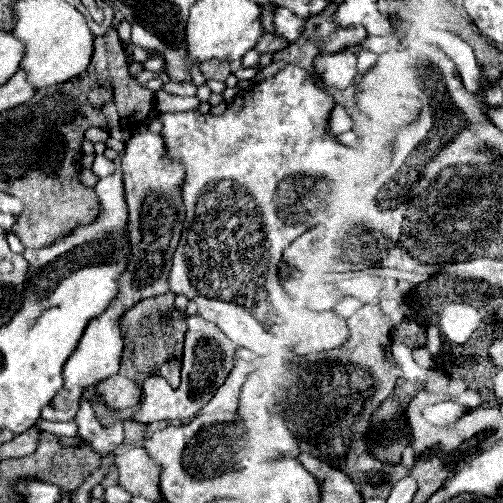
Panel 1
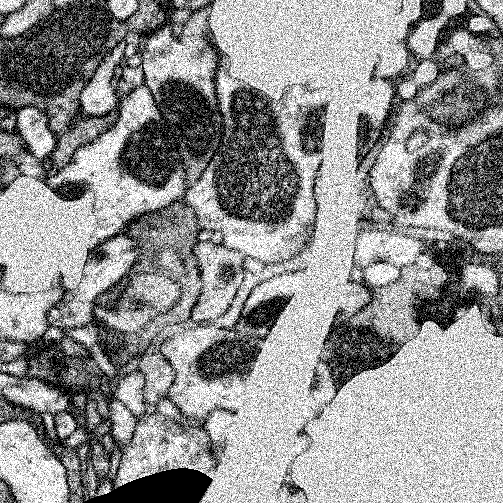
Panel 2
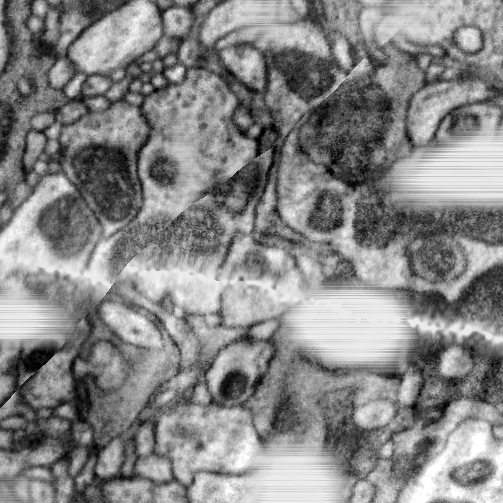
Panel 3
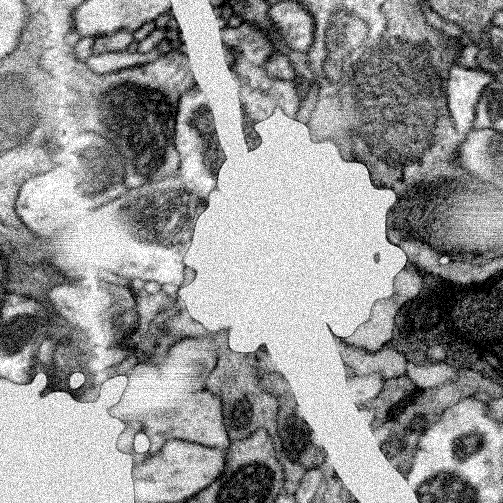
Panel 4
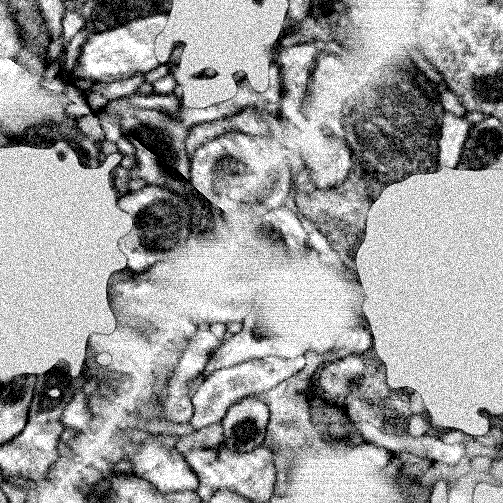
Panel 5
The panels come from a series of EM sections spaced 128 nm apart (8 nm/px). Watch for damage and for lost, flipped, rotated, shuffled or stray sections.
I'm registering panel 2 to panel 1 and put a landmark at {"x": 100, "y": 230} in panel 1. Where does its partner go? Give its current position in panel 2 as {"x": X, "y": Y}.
{"x": 131, "y": 144}

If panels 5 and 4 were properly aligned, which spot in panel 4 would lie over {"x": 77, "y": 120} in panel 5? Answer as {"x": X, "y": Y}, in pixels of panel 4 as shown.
{"x": 26, "y": 82}

